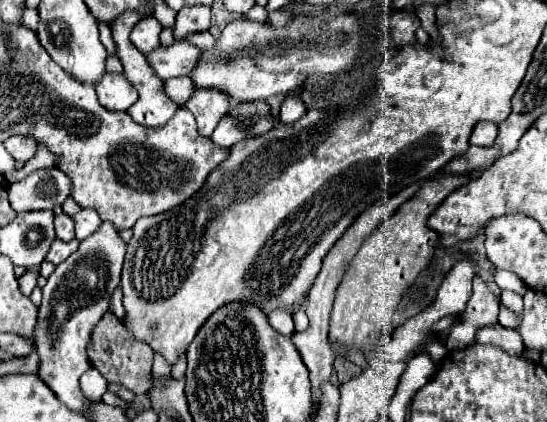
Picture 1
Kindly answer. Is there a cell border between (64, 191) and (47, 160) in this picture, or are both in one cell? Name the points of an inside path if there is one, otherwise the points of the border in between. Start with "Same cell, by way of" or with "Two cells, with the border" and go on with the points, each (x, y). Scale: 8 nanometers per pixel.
Two cells, with the border (11, 181), (19, 182), (20, 180), (27, 178), (31, 173), (34, 173), (36, 170), (43, 170), (55, 167)

